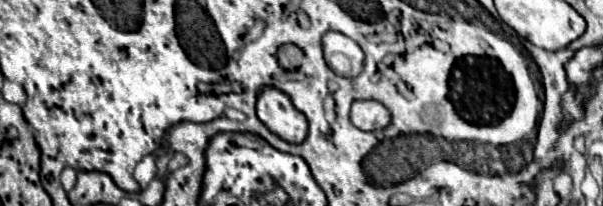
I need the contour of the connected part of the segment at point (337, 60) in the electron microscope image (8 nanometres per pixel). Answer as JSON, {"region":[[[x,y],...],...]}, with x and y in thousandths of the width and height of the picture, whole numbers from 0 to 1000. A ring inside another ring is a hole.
{"region":[[[546,150],[536,170],[536,248],[546,325],[569,374],[589,374],[602,335],[599,228],[569,160]]]}

